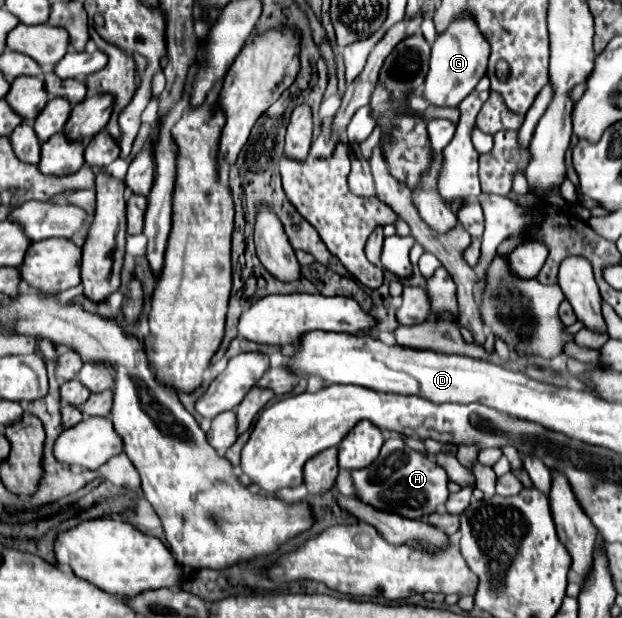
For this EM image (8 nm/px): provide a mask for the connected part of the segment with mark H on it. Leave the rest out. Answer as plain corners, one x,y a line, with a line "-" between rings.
400,437
388,439
382,445
380,455
372,465
350,473
352,473
356,497
362,503
372,505
378,511
398,513
406,519
418,519
422,515
430,515
438,511
448,499
446,471
438,467
434,461
430,461
428,457
420,457
420,453
408,449

